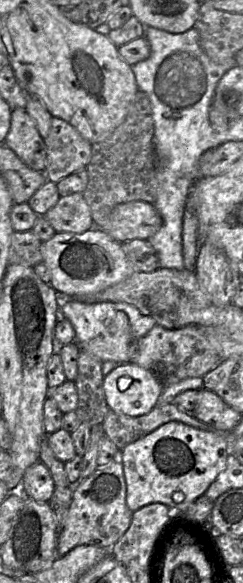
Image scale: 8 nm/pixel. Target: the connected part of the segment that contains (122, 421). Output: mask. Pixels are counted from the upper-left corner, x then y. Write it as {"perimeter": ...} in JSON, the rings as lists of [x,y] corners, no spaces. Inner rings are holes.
{"perimeter":[[[175,403],[156,406],[147,414],[131,417],[114,411],[109,411],[102,428],[116,448],[122,451],[128,444],[150,434],[161,425],[168,422],[181,422],[202,431],[217,432],[213,427],[199,421],[192,413],[185,412]]]}

